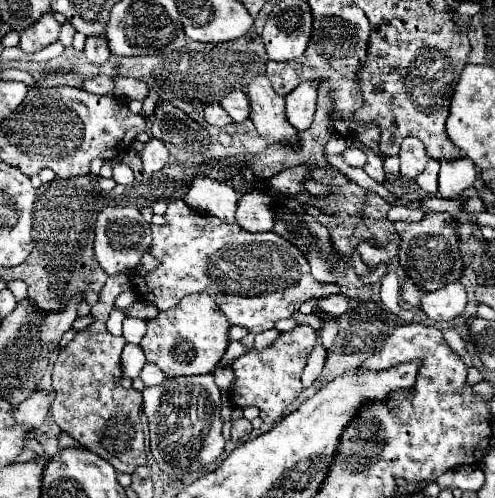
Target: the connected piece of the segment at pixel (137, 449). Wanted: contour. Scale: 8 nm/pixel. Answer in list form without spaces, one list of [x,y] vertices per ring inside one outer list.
[[[129,275],[107,277],[107,283],[99,291],[99,301],[91,307],[93,323],[87,329],[79,331],[55,361],[55,399],[51,403],[51,415],[55,423],[83,447],[89,447],[93,453],[107,459],[119,473],[133,473],[135,467],[147,465],[143,425],[139,415],[141,399],[135,389],[123,389],[121,385],[119,357],[125,339],[113,337],[105,327],[109,313],[115,307],[117,295],[127,289],[131,289]]]

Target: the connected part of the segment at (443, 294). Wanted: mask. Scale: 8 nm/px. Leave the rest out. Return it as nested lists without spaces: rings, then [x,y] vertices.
[[[461,281],[447,283],[445,287],[425,293],[421,297],[421,311],[433,321],[451,321],[467,307],[467,293]]]

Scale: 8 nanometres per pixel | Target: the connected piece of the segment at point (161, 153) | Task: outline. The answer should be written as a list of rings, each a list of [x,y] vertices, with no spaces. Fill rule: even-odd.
[[[151,139],[149,143],[143,145],[141,161],[143,161],[145,173],[147,175],[153,175],[153,173],[161,171],[169,163],[169,151],[167,151],[167,147],[161,141]]]

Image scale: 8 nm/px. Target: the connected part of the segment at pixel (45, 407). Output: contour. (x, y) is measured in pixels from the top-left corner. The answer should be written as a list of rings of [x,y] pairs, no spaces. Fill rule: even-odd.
[[[35,391],[13,411],[13,417],[19,425],[27,427],[27,431],[35,431],[43,425],[47,413],[49,413],[49,399],[45,391]]]

